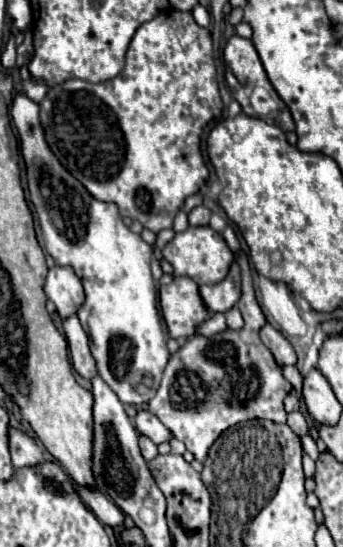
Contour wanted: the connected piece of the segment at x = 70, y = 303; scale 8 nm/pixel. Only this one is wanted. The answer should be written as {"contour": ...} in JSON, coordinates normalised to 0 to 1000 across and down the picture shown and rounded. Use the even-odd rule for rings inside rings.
{"contour":[[[152,486],[134,505],[128,534],[163,556],[163,567],[181,581],[222,574],[245,552],[239,516],[204,486]]]}

